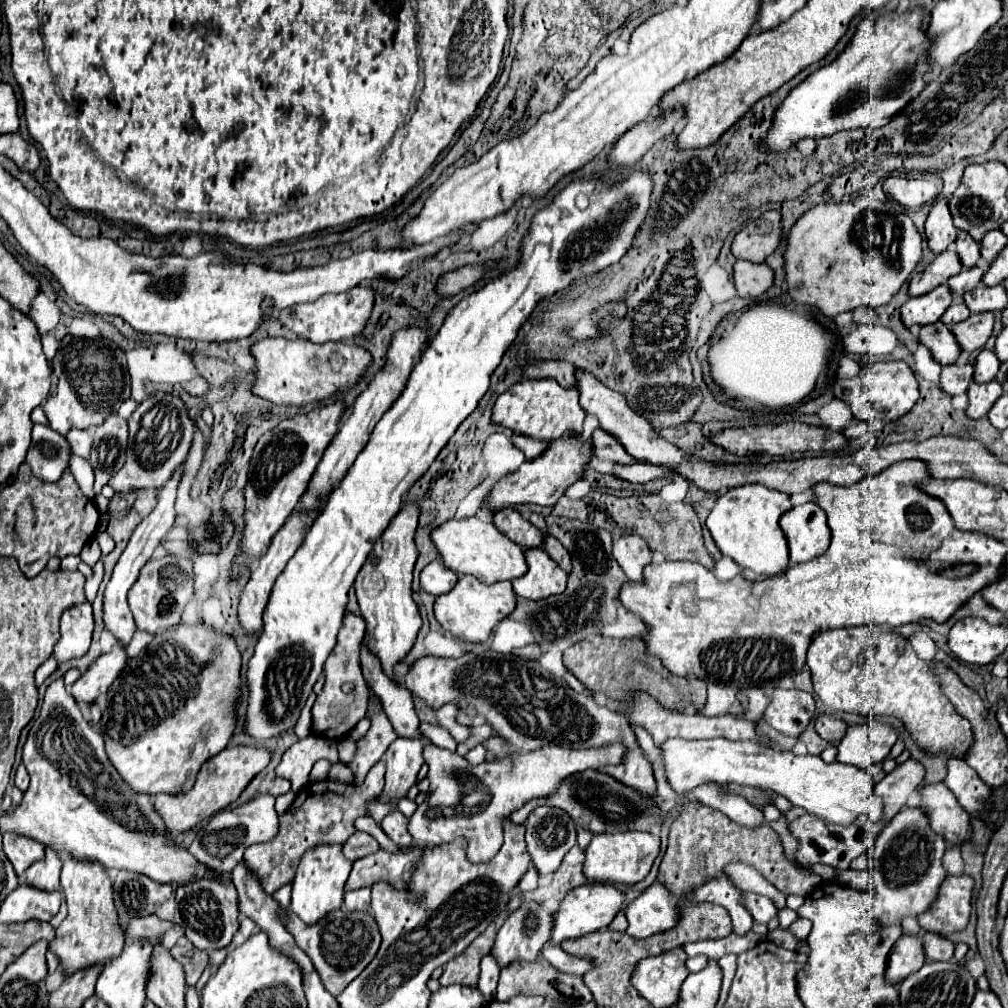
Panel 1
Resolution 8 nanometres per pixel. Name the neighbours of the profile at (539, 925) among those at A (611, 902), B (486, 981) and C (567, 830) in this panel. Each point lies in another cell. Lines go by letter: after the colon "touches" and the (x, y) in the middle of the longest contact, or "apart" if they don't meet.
A: touches (550, 928)
B: touches (495, 960)
C: apart

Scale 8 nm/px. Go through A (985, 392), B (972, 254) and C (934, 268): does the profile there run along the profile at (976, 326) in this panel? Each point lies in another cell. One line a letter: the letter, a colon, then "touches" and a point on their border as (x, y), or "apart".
A: apart
B: apart
C: apart

